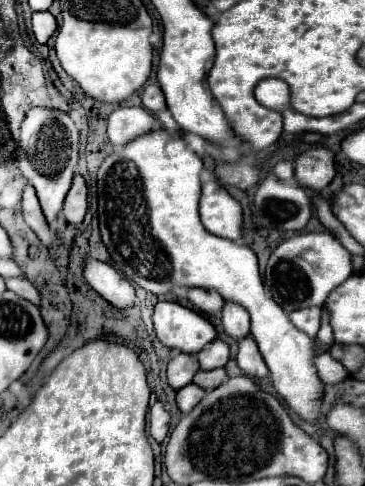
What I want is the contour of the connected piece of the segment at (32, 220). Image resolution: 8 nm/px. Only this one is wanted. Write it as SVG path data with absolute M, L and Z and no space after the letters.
M27 184L25 190L23 190L23 218L25 218L27 226L39 236L39 240L41 240L47 248L59 244L59 236L57 236L57 232L51 232L51 228L49 228L47 222L43 220L43 210L41 210L41 206L39 206L35 188L29 186L29 184Z

